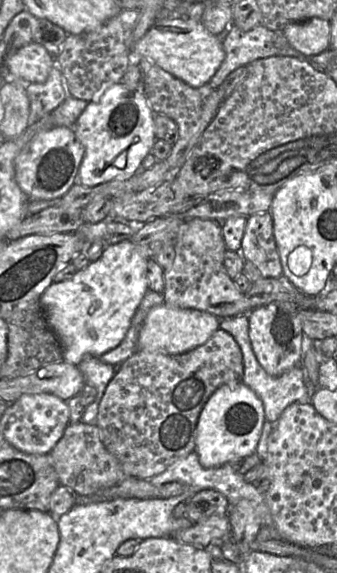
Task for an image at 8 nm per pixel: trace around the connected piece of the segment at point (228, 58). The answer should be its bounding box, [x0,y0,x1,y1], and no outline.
[209,24,319,89]

